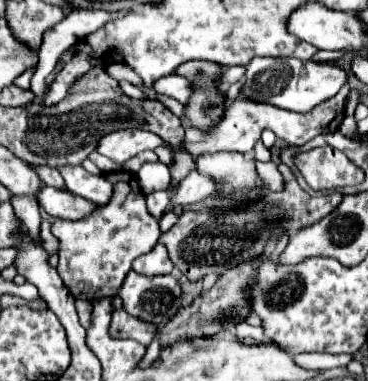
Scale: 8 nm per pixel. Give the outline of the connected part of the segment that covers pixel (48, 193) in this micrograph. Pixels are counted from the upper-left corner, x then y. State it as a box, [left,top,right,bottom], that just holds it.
[35,187,95,219]

